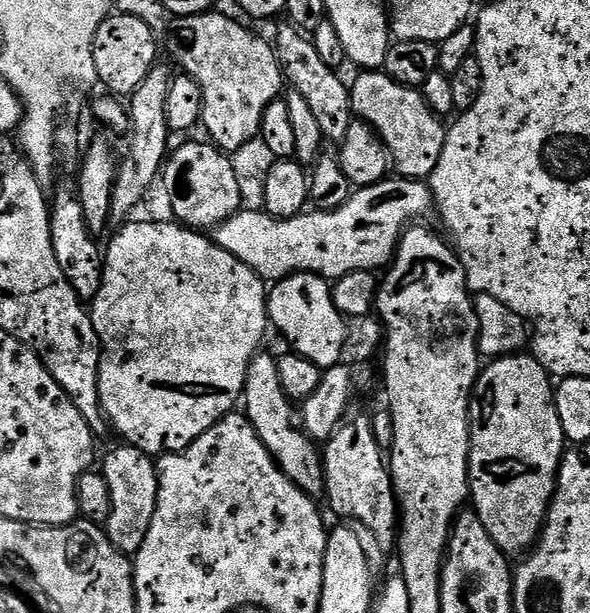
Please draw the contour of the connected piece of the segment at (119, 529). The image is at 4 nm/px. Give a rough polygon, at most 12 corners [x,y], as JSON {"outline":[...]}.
{"outline":[[119,444],[101,472],[113,512],[107,538],[125,555],[145,544],[159,491],[152,455]]}

